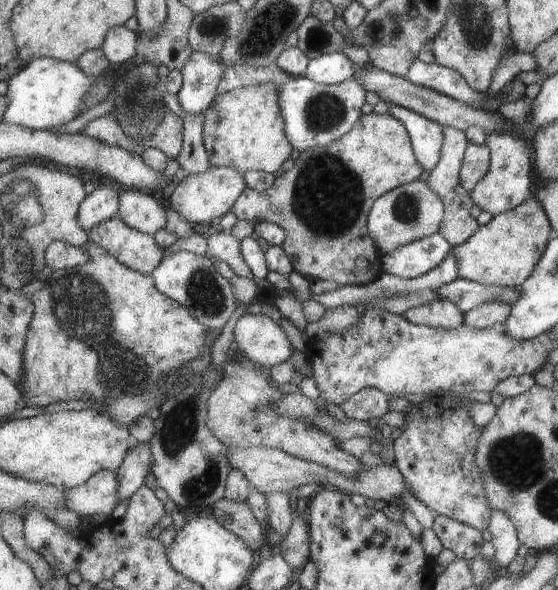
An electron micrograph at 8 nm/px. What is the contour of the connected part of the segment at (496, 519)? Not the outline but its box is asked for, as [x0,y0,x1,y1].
[488,510,521,572]

